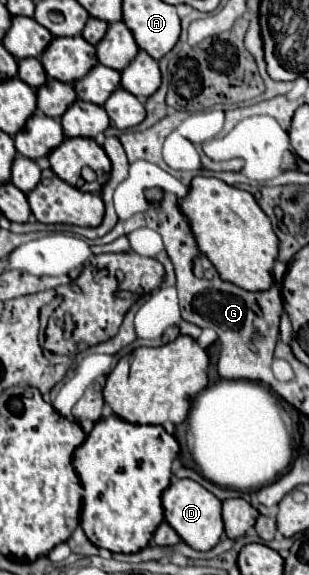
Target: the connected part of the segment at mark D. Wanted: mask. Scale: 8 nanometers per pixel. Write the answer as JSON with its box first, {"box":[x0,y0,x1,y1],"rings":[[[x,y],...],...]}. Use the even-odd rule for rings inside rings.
{"box":[152,479,224,551],"rings":[[[178,479],[176,483],[172,483],[162,493],[162,507],[164,507],[166,523],[162,523],[152,537],[152,543],[158,547],[172,547],[172,545],[180,543],[180,539],[182,539],[196,551],[208,551],[218,543],[220,535],[224,533],[220,501],[210,491],[206,491],[200,483],[196,483],[192,479]]]}

